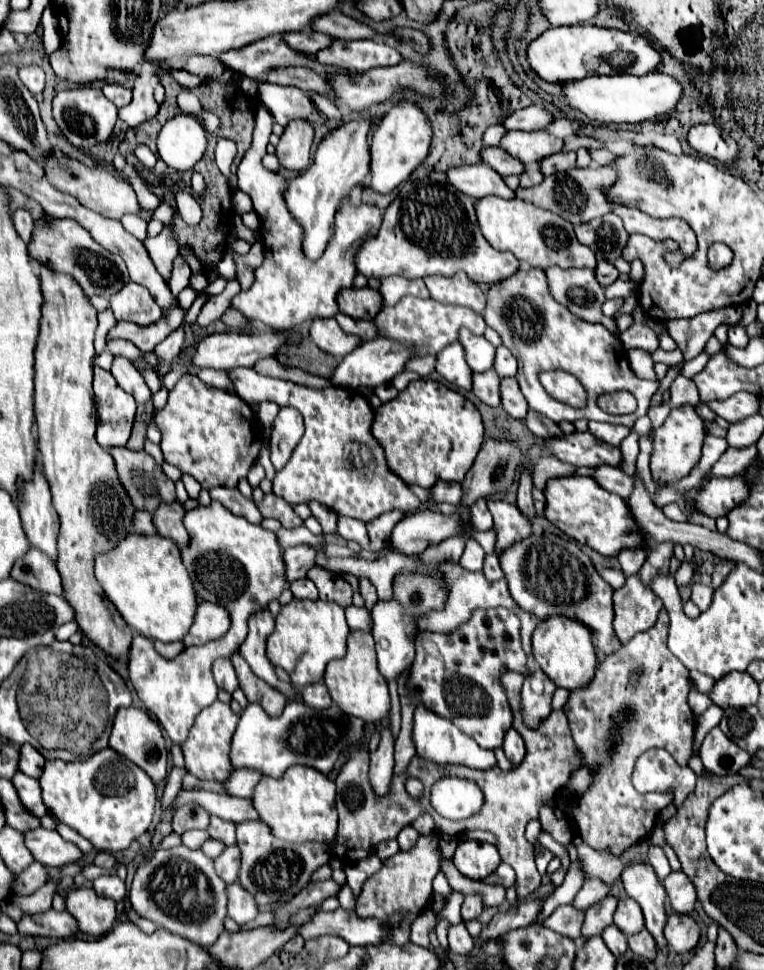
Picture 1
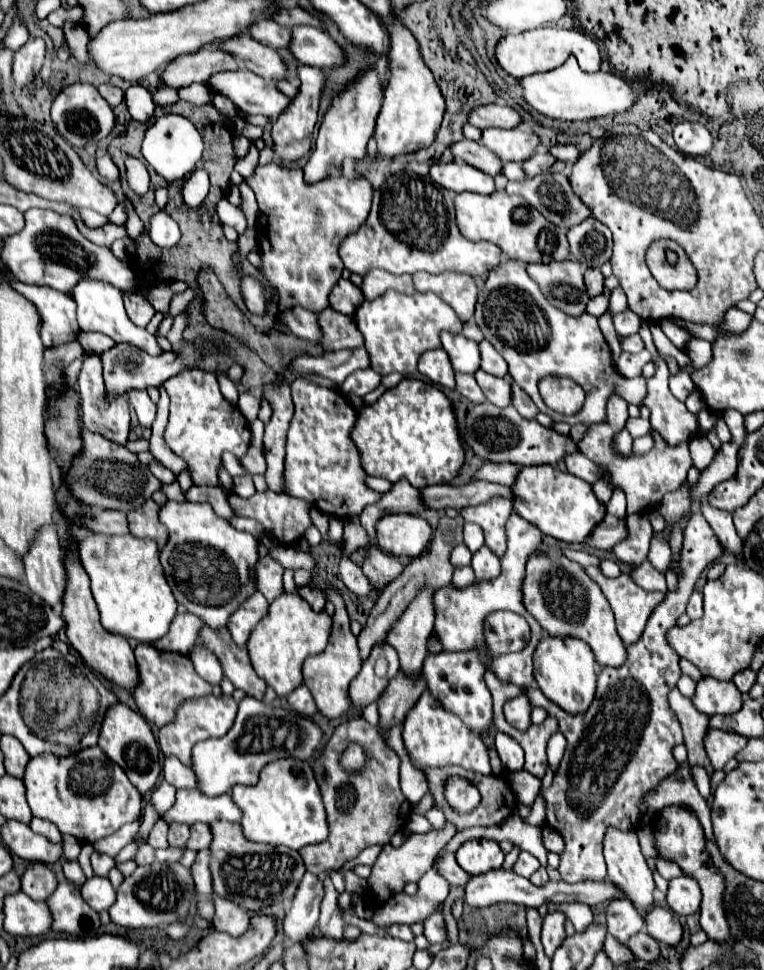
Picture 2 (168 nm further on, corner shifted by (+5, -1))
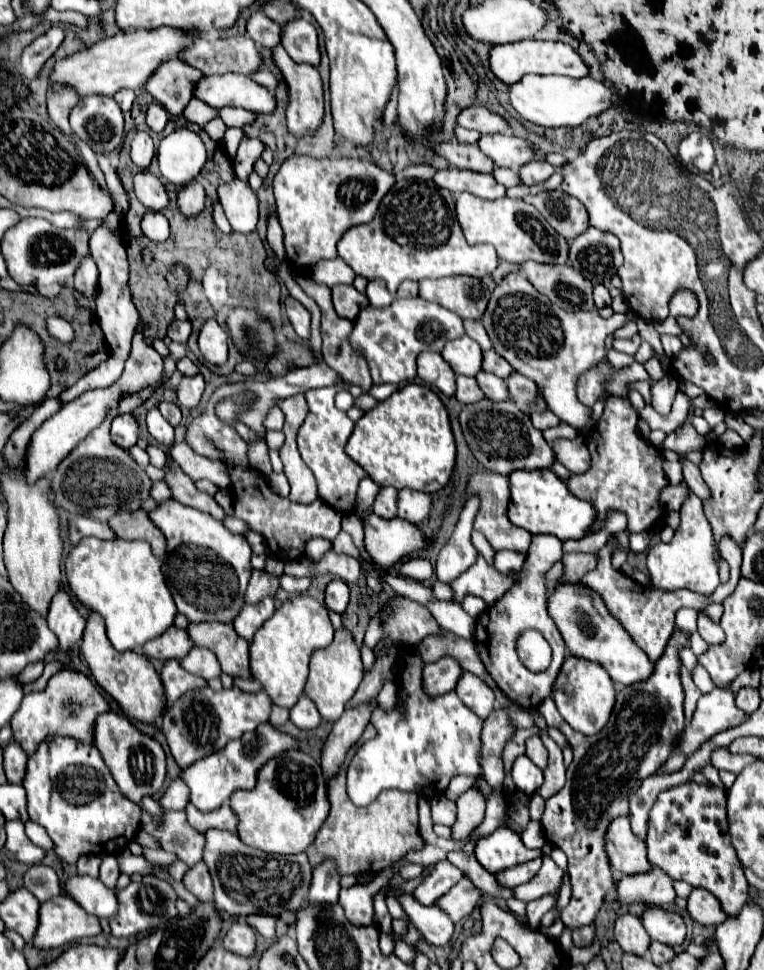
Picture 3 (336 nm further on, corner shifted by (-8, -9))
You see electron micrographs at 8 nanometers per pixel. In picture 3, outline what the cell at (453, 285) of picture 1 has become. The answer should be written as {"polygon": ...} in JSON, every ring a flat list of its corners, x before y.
{"polygon":[[470,276,422,280,420,296,424,300,442,304,444,308,456,312,464,320,480,320,490,300,486,284]]}

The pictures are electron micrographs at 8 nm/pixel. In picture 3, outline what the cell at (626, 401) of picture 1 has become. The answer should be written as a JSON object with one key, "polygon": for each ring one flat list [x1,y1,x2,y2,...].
{"polygon":[[610,396,602,418,588,436,588,448,592,454,592,466,586,474,572,474,566,484,574,496,592,500,598,510,598,522,594,530,600,528,606,512,616,508,628,516,630,532,646,532,658,522,664,512,660,504,660,492,670,486,670,480,662,468,660,452,636,432,638,414,628,398]]}

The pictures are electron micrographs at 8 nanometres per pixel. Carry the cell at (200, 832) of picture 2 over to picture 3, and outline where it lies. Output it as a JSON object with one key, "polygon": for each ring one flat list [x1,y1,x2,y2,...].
{"polygon":[[146,810,142,814,144,814,142,816,142,828,148,830,150,834,154,834,160,840,164,850,178,854,178,858,182,862,186,862,188,866,194,866,194,862,202,860,206,838,202,832,188,826,186,810,166,812,166,820,164,820,162,830,154,826,154,822]]}

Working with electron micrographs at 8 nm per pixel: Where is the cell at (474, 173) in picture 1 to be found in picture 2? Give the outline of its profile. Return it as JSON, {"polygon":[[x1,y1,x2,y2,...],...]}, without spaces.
{"polygon":[[447,162,433,164,429,168,429,176,451,192,477,192,477,194,493,194,493,178,469,164,463,162]]}

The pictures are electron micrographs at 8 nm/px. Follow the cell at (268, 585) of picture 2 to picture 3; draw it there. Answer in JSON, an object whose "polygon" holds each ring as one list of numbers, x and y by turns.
{"polygon":[[254,570,250,578,250,586,246,590,246,602,254,604,266,596,274,598,278,590,280,590,280,576,268,574,264,570]]}

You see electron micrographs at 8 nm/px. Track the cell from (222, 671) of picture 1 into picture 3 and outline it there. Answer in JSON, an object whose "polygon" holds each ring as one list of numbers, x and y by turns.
{"polygon":[[194,646,188,656,184,660,180,660,182,668,188,670,194,676,200,676,204,680,212,680,212,678,220,678,222,670,220,670,220,662,216,658,216,654,212,654,206,648]]}

